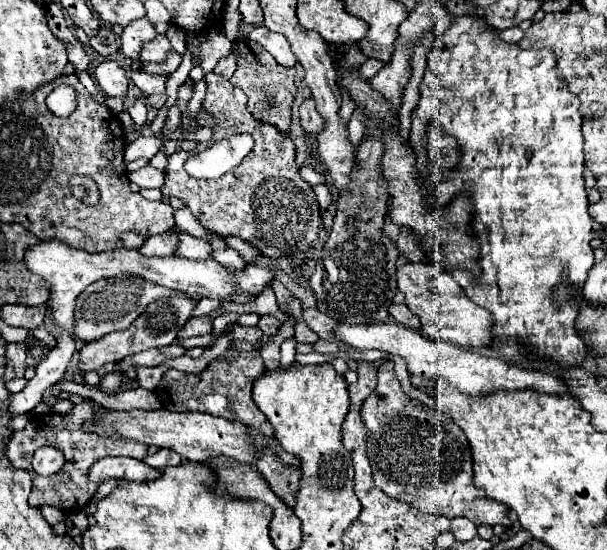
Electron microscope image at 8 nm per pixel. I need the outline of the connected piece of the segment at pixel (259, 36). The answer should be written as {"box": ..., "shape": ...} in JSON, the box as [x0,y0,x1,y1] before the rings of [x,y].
{"box":[249,25,297,67],"shape":[[[257,25],[257,27],[253,27],[253,31],[249,33],[249,39],[261,43],[261,47],[263,47],[265,51],[269,51],[269,53],[275,57],[275,61],[277,61],[279,65],[283,65],[283,67],[293,67],[293,65],[297,63],[297,57],[293,55],[293,51],[291,51],[289,41],[285,39],[285,35],[273,33],[273,31],[269,31],[267,27]]]}

